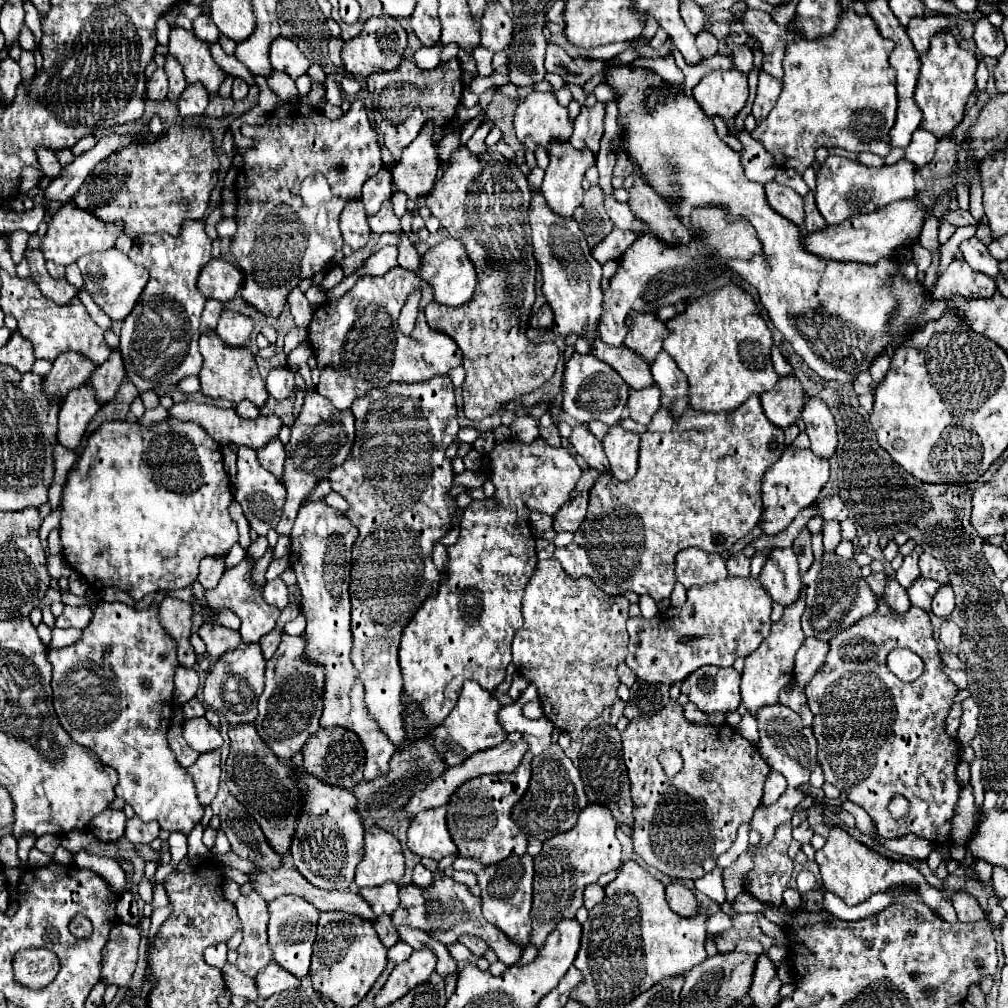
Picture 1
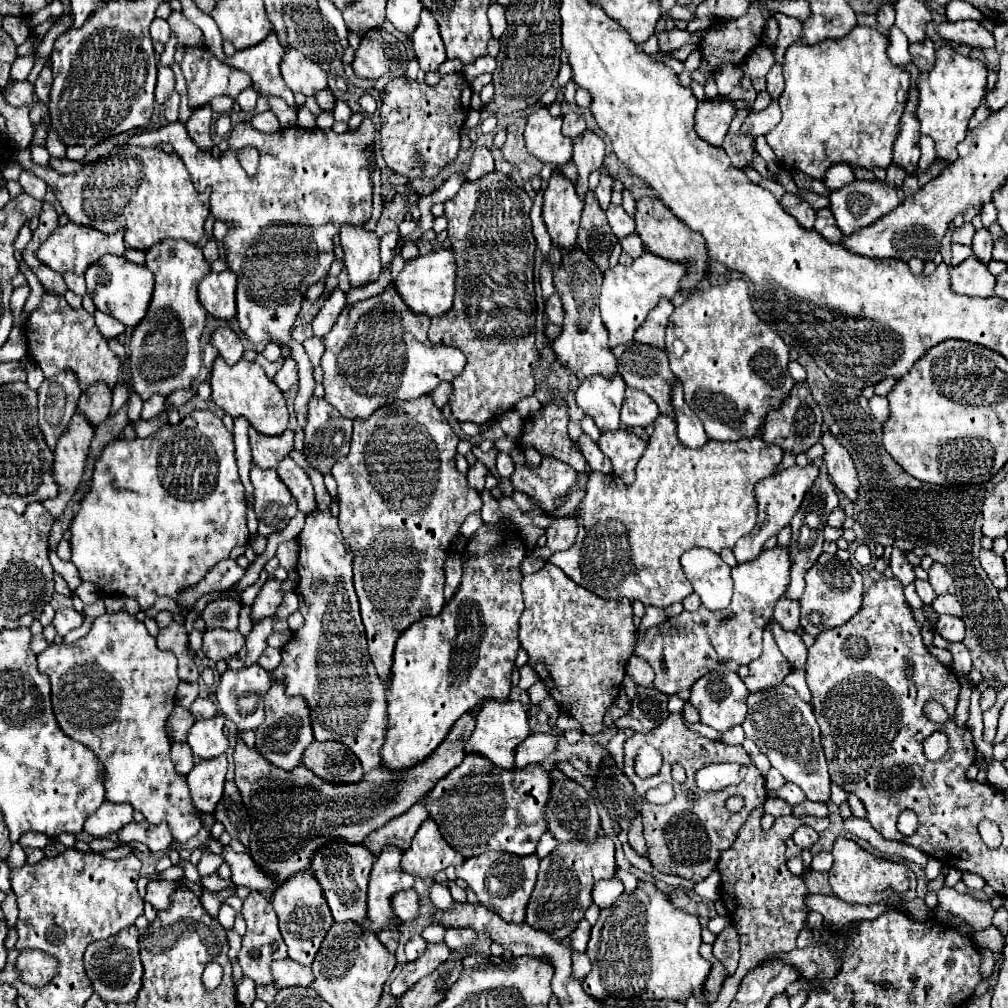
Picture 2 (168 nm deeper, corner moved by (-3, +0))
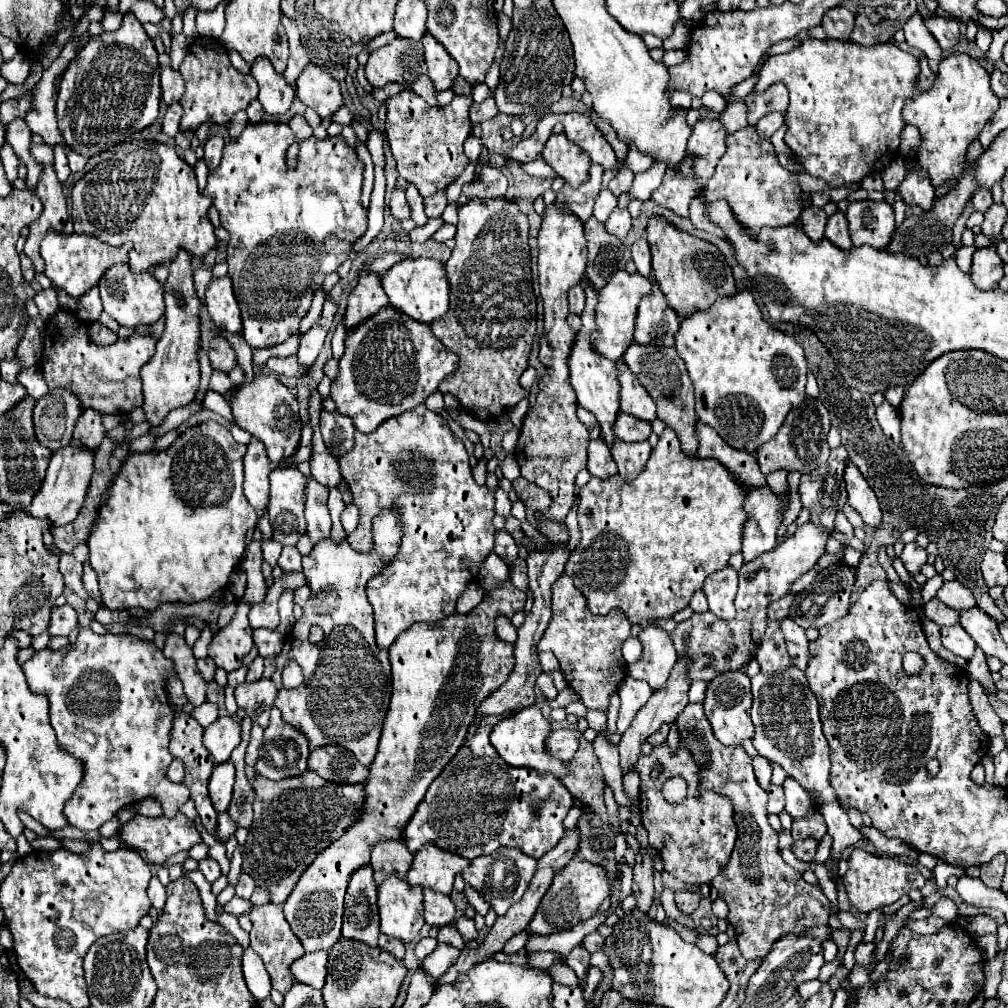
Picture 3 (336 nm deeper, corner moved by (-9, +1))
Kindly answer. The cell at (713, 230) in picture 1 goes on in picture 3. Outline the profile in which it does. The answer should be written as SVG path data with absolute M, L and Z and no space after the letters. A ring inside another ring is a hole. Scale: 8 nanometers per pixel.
M624 269L616 271L612 279L602 287L600 301L596 305L596 325L598 329L592 335L592 343L596 351L608 359L618 361L624 355L628 345L634 341L634 323L636 323L636 307L640 299L652 293L652 277L644 277L640 273L628 273Z

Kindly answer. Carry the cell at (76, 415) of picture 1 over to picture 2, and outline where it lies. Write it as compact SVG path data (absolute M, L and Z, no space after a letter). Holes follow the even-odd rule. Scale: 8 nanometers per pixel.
M74 414L68 428L64 430L64 434L56 444L52 476L54 476L54 482L58 484L58 496L42 502L42 506L54 518L58 518L64 512L66 504L70 502L70 498L80 486L92 434L94 434L94 428L90 428L90 422L84 416Z

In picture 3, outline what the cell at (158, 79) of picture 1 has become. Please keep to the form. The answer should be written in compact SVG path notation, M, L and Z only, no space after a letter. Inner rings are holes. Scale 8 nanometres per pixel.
M162 67L160 85L162 85L162 99L166 105L180 101L182 93L184 93L184 81L182 81L180 71L176 71L172 67Z

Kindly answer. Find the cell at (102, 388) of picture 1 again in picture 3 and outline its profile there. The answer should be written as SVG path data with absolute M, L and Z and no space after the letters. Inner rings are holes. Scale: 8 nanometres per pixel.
M82 411L76 429L74 429L74 437L72 443L84 443L86 447L90 447L92 451L100 445L100 441L104 439L106 431L102 425L102 415L96 415L96 411Z

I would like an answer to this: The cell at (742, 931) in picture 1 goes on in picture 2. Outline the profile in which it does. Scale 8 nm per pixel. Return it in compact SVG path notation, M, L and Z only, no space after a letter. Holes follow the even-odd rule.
M732 924L726 926L718 934L718 938L714 942L714 956L724 964L726 976L732 976L736 972L736 966L738 966L738 932Z

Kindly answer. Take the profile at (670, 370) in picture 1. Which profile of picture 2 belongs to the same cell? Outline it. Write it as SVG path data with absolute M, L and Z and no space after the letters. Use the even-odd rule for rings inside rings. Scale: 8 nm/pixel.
M678 382L674 384L672 404L674 404L674 412L676 412L676 424L678 424L678 438L680 438L680 442L684 446L688 446L688 448L700 448L700 446L704 446L710 438L706 436L706 432L704 432L702 422L698 420L698 416L684 402L682 386Z

